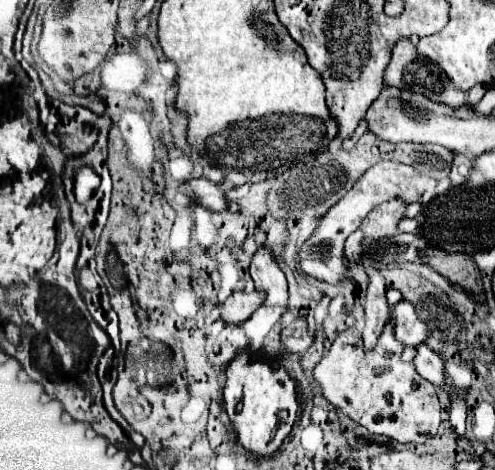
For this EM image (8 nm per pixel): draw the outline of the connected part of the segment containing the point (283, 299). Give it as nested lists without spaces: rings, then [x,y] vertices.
[[[260,246],[250,264],[250,276],[258,290],[264,290],[268,296],[264,300],[266,306],[272,304],[288,304],[288,284],[284,270],[278,266],[276,254],[268,246]]]

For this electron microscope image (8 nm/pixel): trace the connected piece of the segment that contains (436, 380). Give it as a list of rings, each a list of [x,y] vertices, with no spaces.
[[[422,344],[422,346],[416,346],[418,354],[414,358],[414,366],[416,366],[416,372],[420,376],[424,376],[426,380],[430,380],[432,384],[436,386],[444,386],[446,384],[446,372],[444,372],[444,362],[440,358],[438,352],[434,352],[430,346]]]

